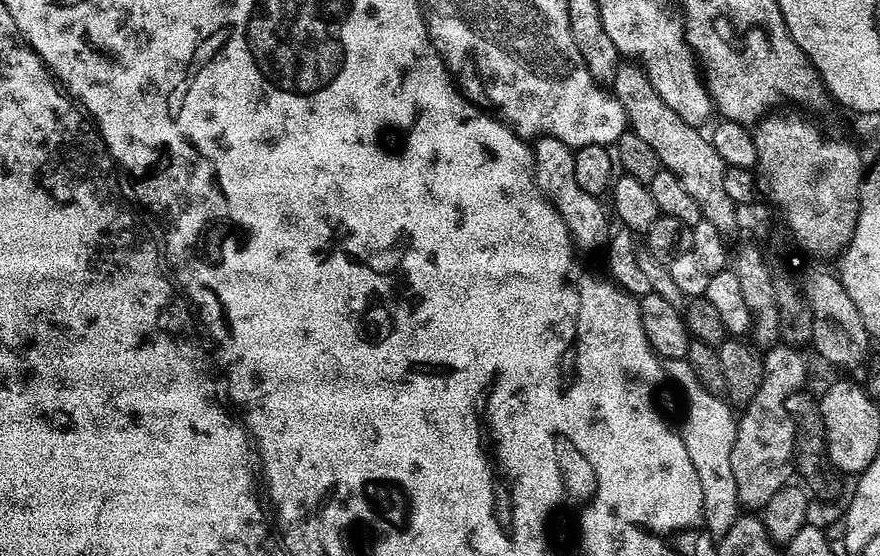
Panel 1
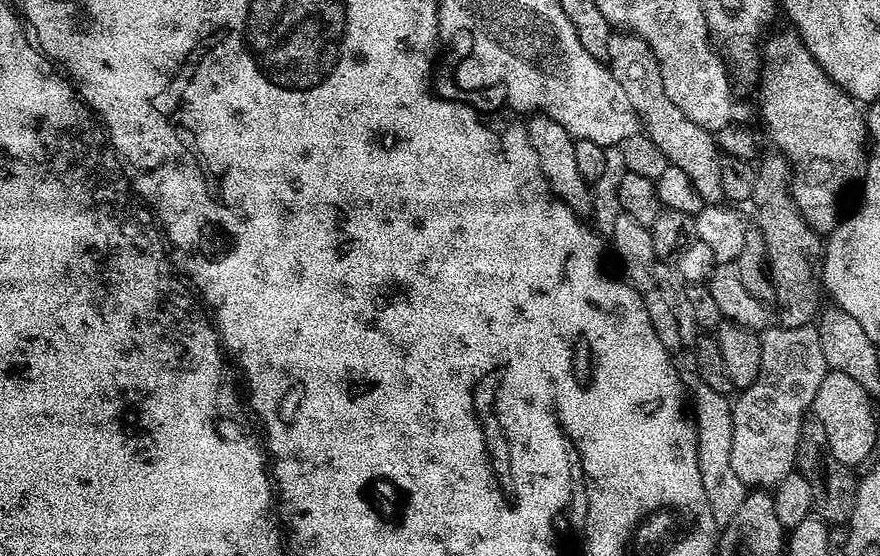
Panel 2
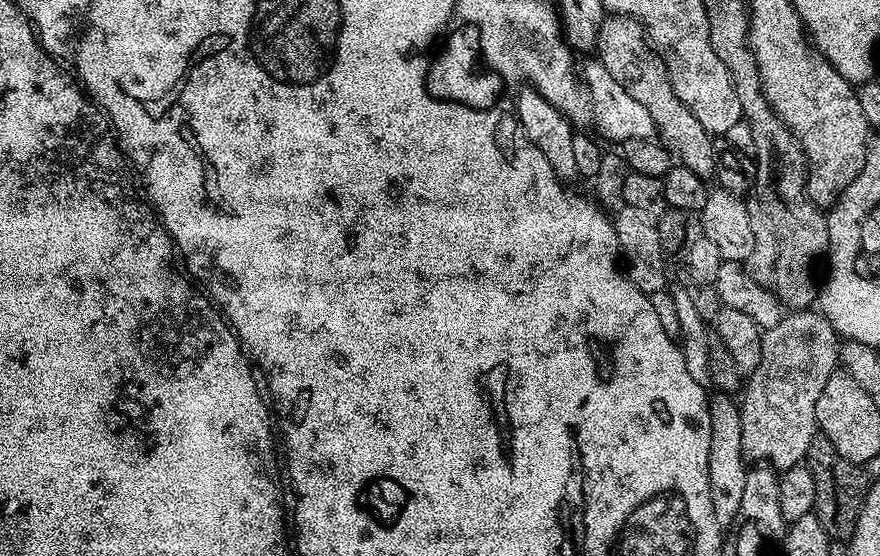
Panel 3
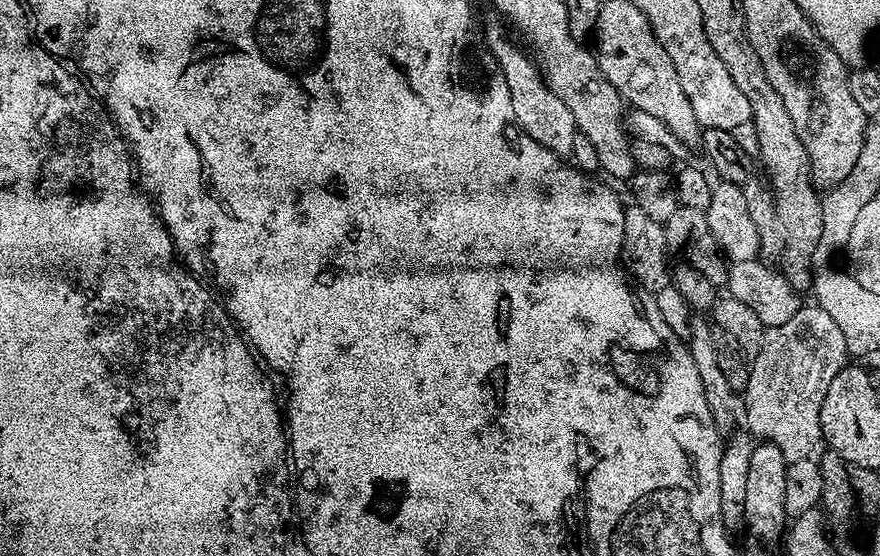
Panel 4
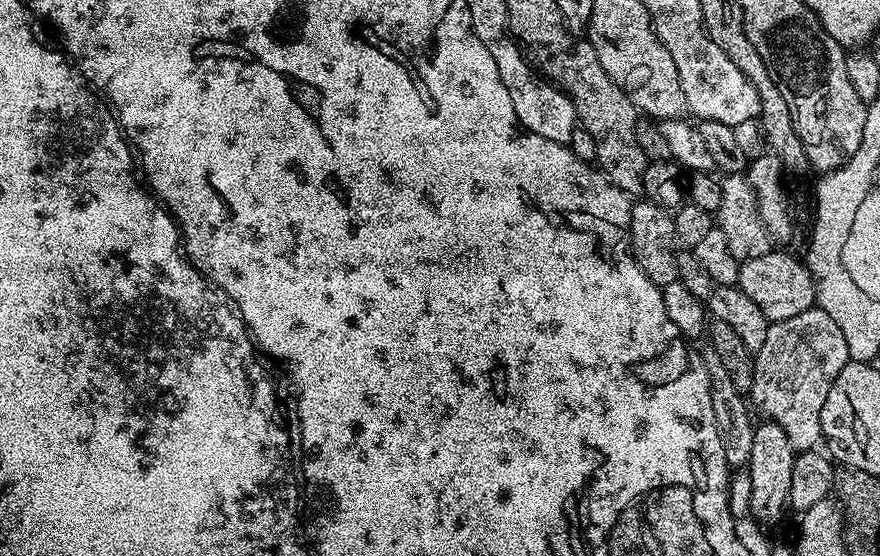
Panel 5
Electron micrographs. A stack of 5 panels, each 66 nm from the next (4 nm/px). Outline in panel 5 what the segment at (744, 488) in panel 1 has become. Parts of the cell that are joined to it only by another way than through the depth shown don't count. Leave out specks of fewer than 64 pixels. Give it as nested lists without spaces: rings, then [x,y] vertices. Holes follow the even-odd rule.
[[[819,306],[802,310],[802,314],[797,314],[794,318],[769,323],[766,342],[762,342],[762,350],[754,353],[752,361],[754,382],[750,393],[751,403],[757,413],[761,412],[761,417],[782,426],[786,438],[790,440],[790,446],[796,449],[797,453],[811,452],[822,440],[820,423],[826,394],[830,394],[830,386],[834,386],[834,378],[838,378],[842,366],[846,366],[848,362],[846,338],[842,338],[842,330],[838,330],[838,322],[834,322],[834,318],[830,318],[830,314],[823,312]]]

